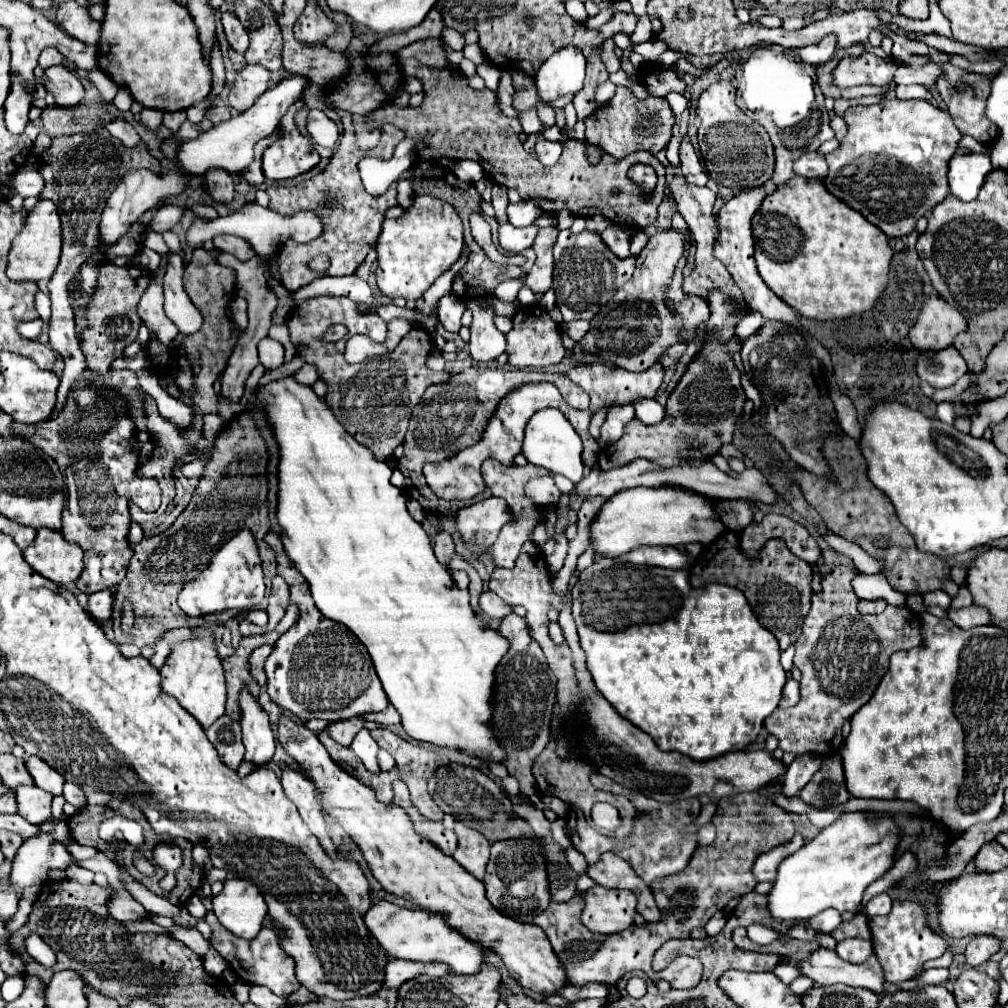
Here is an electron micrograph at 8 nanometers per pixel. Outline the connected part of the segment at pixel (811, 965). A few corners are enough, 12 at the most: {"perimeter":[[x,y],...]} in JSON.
{"perimeter":[[819,947],[791,961],[817,985],[851,985],[883,991],[875,955],[865,963],[843,961]]}

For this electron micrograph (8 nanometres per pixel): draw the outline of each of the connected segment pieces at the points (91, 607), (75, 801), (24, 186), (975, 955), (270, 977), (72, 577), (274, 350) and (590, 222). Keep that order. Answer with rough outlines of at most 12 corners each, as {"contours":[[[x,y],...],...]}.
{"contours":[[[113,589],[89,595],[87,613],[95,623],[111,617]],[[63,785],[63,797],[75,809],[85,805],[85,795],[79,785]],[[21,167],[13,175],[13,191],[37,197],[43,189],[39,171]],[[987,935],[971,937],[965,949],[965,963],[979,967],[1001,941]],[[209,911],[209,943],[251,985],[275,995],[299,989],[281,931],[251,941],[229,933]],[[37,529],[25,561],[57,585],[77,581],[81,547]],[[271,337],[259,341],[259,363],[267,371],[285,361],[283,347]],[[603,215],[586,219],[586,228],[601,234],[610,224]]]}

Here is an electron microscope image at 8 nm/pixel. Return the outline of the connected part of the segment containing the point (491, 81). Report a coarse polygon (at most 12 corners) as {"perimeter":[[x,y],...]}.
{"perimeter":[[487,62],[477,66],[485,87],[497,93],[501,69]]}

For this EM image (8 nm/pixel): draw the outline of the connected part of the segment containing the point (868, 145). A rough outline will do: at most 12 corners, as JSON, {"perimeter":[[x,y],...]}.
{"perimeter":[[925,99],[851,107],[823,185],[887,237],[951,193]]}

